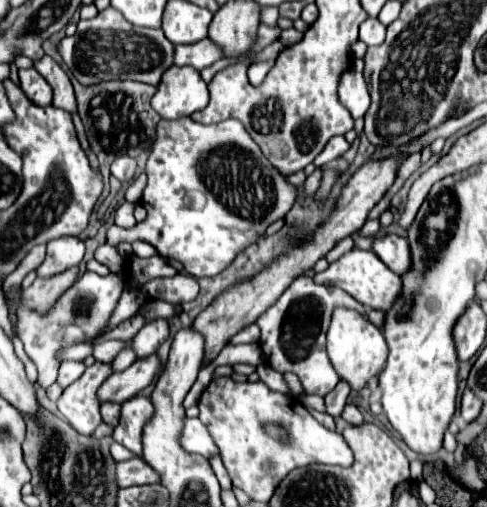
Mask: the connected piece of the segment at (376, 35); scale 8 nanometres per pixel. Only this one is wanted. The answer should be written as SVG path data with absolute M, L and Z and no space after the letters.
M368 18L360 26L360 40L368 46L378 46L384 42L386 26L378 18Z

